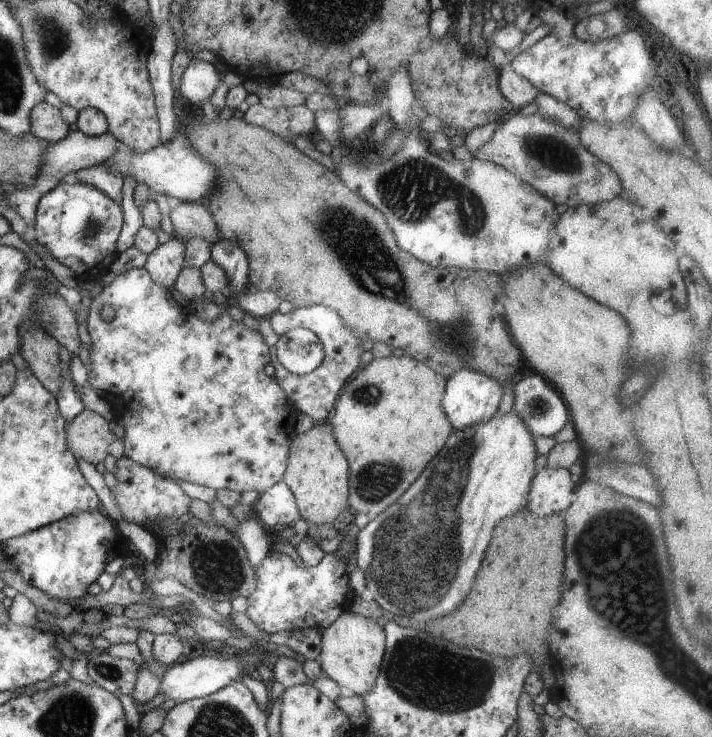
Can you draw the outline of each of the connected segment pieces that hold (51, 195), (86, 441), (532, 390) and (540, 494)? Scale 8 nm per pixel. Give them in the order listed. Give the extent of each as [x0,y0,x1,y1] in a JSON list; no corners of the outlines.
[[32,180,124,281],[65,409,115,465],[512,376,571,438],[528,466,575,516]]

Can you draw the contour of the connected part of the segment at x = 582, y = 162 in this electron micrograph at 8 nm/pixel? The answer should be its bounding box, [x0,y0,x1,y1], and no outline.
[472,111,622,207]

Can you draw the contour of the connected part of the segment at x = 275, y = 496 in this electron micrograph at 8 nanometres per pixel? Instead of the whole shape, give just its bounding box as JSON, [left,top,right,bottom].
[252,480,301,528]

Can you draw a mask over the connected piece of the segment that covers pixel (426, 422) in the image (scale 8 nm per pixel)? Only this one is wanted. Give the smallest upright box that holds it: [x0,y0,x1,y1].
[330,356,453,517]

